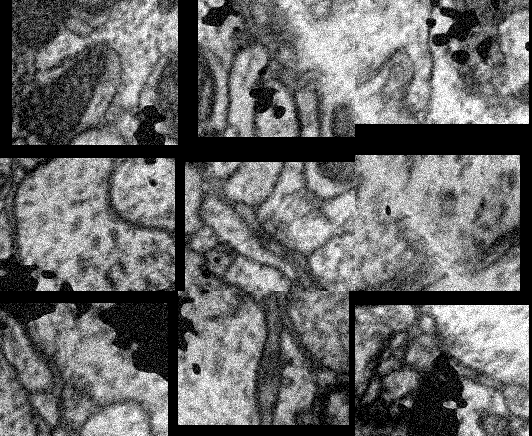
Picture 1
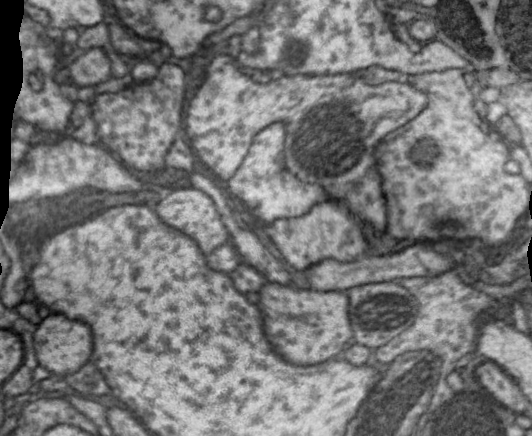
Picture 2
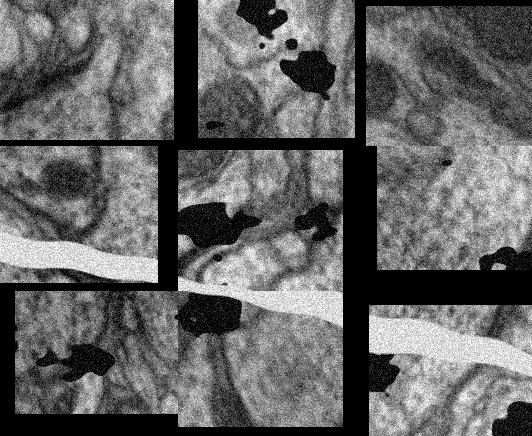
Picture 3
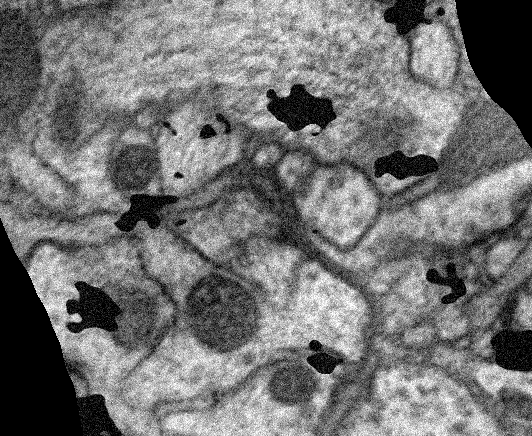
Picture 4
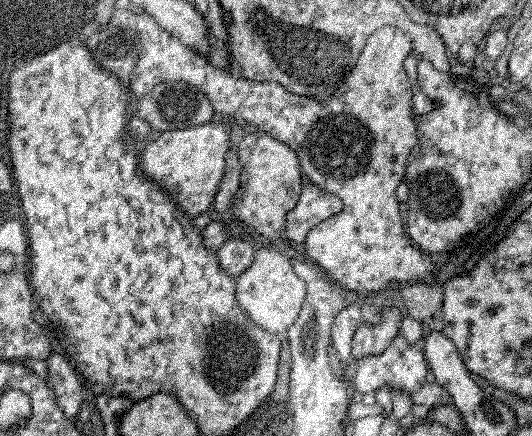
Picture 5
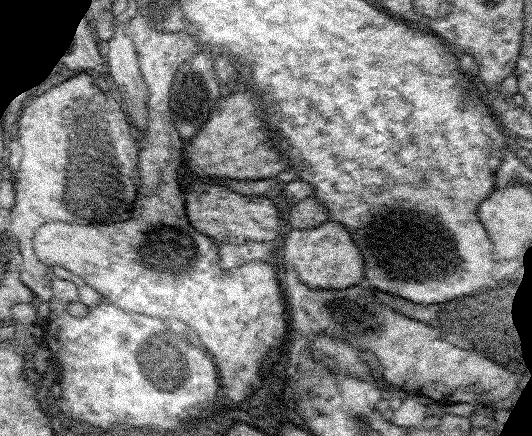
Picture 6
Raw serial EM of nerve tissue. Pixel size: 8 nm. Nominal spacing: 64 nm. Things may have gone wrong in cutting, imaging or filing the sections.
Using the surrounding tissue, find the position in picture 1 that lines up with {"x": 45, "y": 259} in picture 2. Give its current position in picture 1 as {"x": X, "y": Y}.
{"x": 222, "y": 418}

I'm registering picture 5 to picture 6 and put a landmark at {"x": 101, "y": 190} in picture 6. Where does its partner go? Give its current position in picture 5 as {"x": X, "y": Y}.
{"x": 310, "y": 65}

